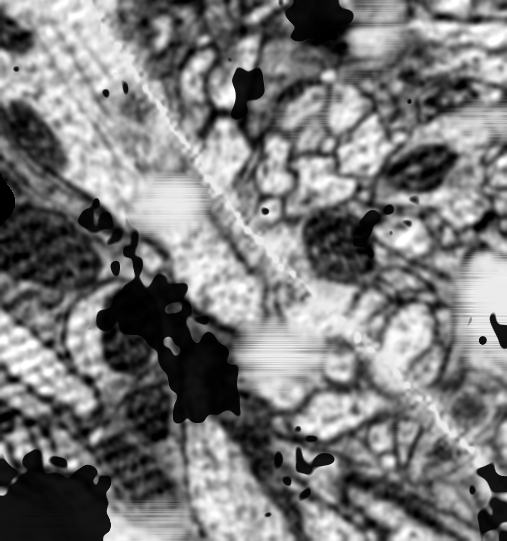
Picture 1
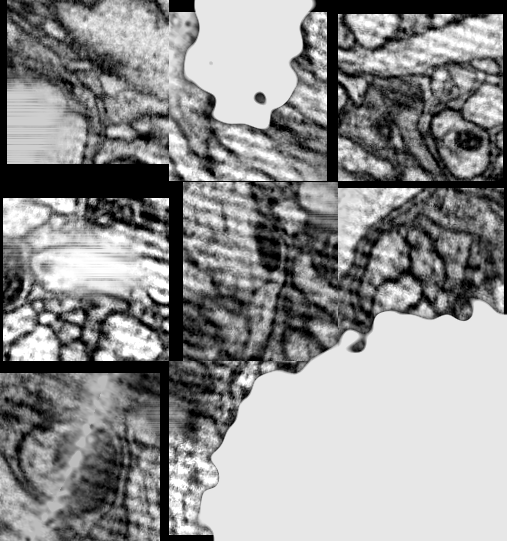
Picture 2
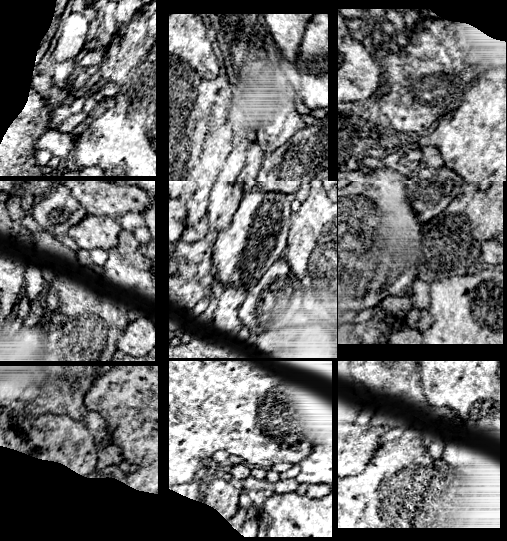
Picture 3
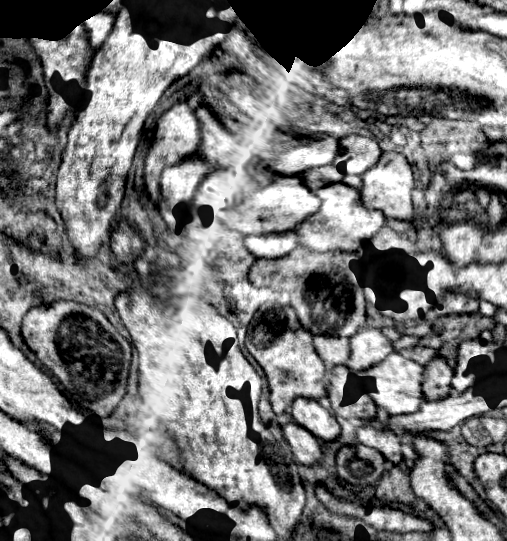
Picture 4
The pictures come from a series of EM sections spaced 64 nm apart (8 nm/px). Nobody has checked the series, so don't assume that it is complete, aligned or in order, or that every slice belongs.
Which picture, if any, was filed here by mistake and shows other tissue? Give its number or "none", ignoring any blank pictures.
3

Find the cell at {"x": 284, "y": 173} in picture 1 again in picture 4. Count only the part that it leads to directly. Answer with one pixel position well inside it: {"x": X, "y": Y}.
{"x": 277, "y": 209}

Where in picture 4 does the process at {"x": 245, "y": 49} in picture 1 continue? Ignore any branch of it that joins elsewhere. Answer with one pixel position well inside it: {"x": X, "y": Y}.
{"x": 178, "y": 186}

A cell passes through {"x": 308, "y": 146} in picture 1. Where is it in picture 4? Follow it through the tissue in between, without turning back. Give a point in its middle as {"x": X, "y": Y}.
{"x": 324, "y": 175}

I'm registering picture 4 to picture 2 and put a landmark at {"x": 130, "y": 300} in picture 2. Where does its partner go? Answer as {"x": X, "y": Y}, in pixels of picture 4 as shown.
{"x": 479, "y": 320}

